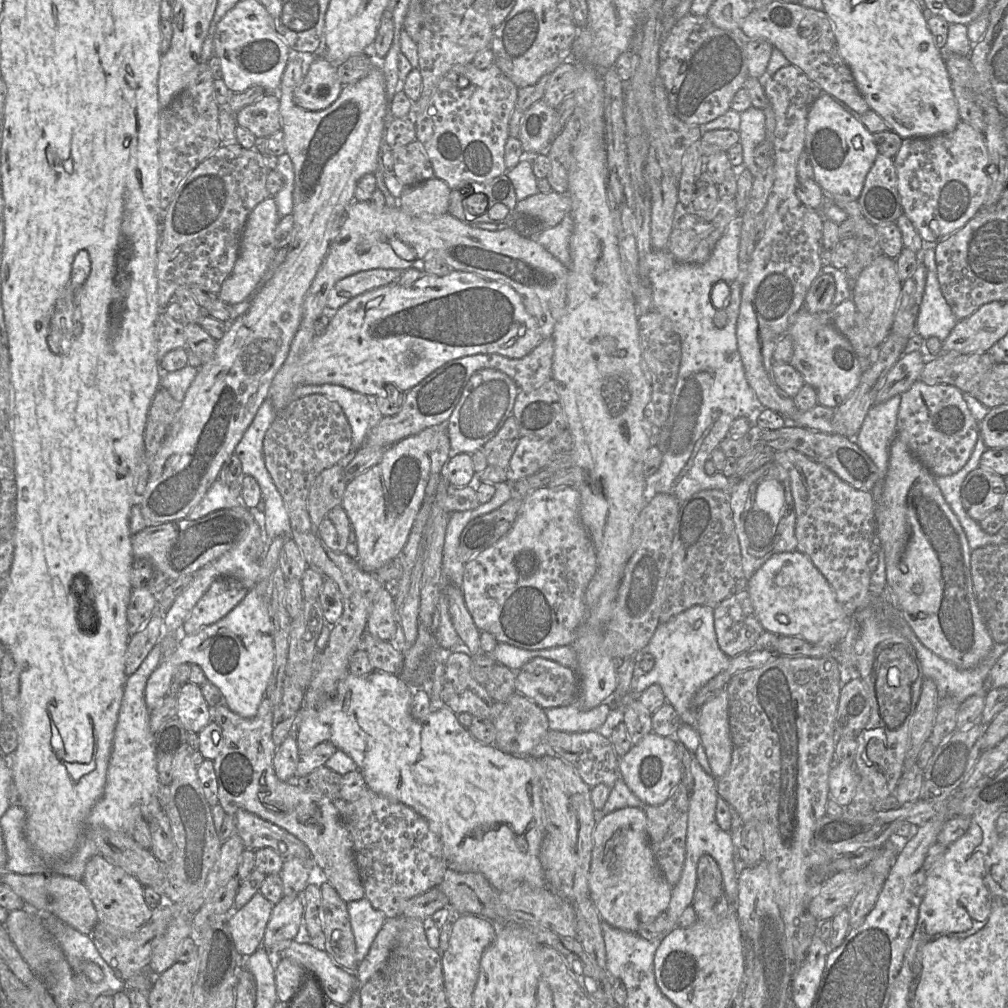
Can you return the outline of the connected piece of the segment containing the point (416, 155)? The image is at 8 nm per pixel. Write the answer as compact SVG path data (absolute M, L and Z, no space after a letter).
M414 140L405 146L391 149L392 173L406 187L435 177L432 163L420 141Z

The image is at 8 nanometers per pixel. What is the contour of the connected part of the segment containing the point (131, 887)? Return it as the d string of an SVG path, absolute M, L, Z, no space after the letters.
M95 854L87 861L82 882L89 891L100 923L119 932L136 932L153 916L153 909L144 899L144 886L134 876L100 854Z

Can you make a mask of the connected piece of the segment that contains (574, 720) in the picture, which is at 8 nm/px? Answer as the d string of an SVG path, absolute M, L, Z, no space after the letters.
M607 701L590 710L581 709L578 702L544 710L550 730L573 733L599 730L611 709L610 701Z

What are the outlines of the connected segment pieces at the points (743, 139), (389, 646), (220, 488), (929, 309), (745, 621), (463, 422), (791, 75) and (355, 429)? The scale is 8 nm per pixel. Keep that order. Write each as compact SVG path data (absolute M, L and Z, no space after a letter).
M751 106L740 114L739 143L743 149L743 166L755 177L759 167L754 162L755 148L766 140L763 110Z
M365 633L361 646L369 657L374 670L400 675L404 666L403 651L391 642L382 641Z
M216 480L203 499L189 512L187 519L197 520L221 509L231 509L243 505L240 497L235 497L229 487Z
M928 245L922 252L920 261L926 268L926 282L916 317L915 333L918 333L925 340L936 337L943 341L950 334L958 320L953 315L940 290L935 251L932 245Z
M746 589L729 596L714 608L714 629L719 648L729 658L755 644L764 628Z
M492 369L477 370L468 380L462 395L446 422L452 453L468 453L482 449L512 415L519 388L508 375Z
M789 64L780 68L772 76L763 79L766 96L775 115L774 149L774 183L763 214L766 227L762 239L755 244L748 275L742 285L740 311L736 326L738 351L744 366L746 379L760 403L767 409L790 418L799 411L794 399L787 396L776 384L773 373L773 353L778 341L787 333L790 318L804 307L806 294L812 282L819 276L822 264L819 250L822 237L824 217L820 210L804 205L796 196L798 181L797 164L802 151L805 150L806 125L808 112L821 95L822 90L797 67Z
M336 384L297 386L293 400L310 394L324 395L340 405L351 427L353 451L364 445L370 428L384 417L376 411L370 397Z

